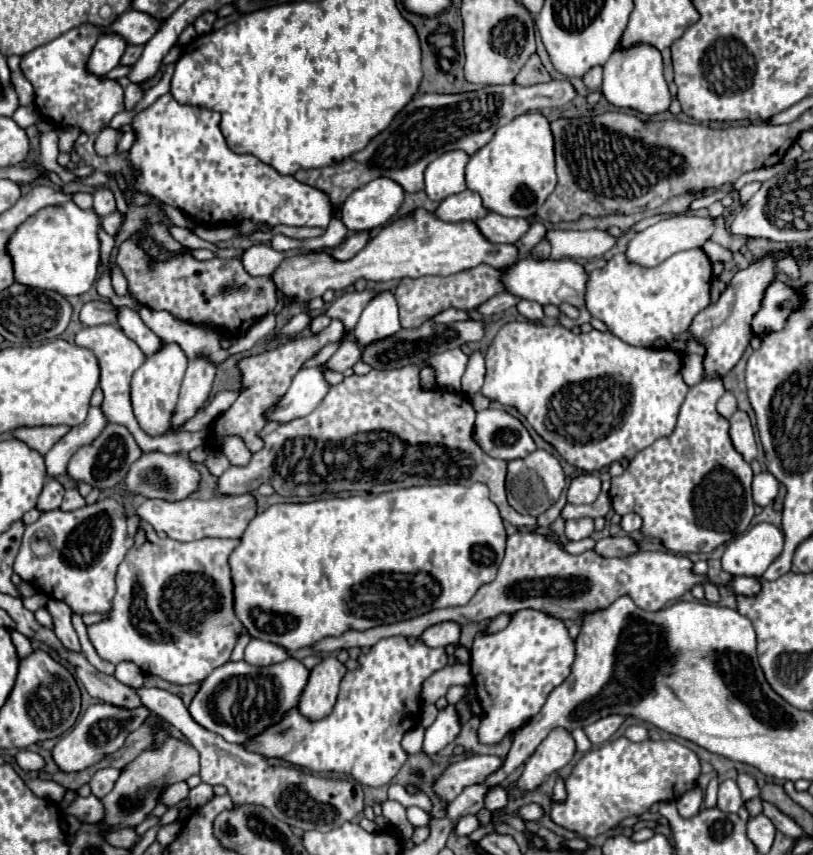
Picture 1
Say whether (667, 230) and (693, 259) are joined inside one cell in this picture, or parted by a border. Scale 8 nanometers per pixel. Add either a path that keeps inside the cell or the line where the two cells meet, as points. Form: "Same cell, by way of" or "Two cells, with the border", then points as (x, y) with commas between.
Two cells, with the border (622, 251), (624, 255), (627, 255), (629, 262), (639, 264), (640, 267), (652, 268), (662, 264), (669, 256), (677, 252), (702, 248)

